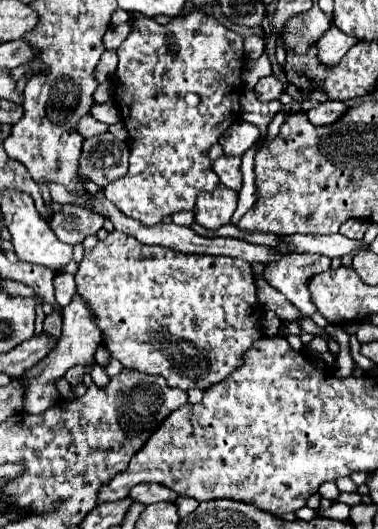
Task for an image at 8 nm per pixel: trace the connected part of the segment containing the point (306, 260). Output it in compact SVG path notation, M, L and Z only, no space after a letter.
M287 254L279 262L267 266L263 278L277 288L303 316L313 316L315 304L311 302L307 280L313 274L325 272L331 266L331 258L315 256L315 254Z

